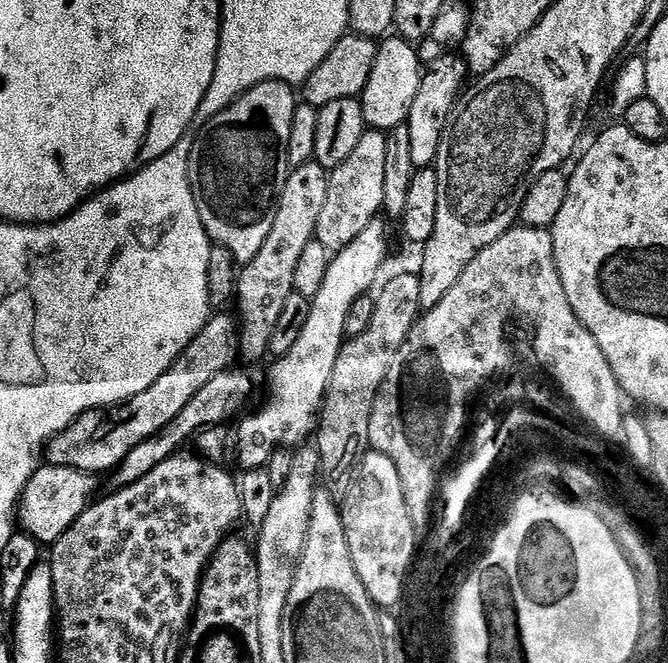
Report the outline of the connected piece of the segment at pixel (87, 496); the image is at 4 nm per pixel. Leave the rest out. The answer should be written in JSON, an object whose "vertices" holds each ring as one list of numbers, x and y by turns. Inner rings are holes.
{"vertices":[[62,465,42,466,34,473,26,490,20,496,18,524,27,535,34,537,42,546,51,546,78,522,78,518,93,503,97,477,80,469]]}

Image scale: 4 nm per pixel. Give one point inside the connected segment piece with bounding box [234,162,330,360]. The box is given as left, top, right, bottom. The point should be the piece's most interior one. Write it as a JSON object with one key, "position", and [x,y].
{"position":[262,286]}

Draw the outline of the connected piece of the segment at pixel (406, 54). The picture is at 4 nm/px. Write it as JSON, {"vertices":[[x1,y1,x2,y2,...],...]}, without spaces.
{"vertices":[[399,34,389,35,379,41,374,58,374,70,370,70,370,82,366,82,366,90,362,97,364,117,369,129,391,133,391,128,407,125,410,106,414,106,414,98,418,94,422,63,416,53,417,45,405,40]]}

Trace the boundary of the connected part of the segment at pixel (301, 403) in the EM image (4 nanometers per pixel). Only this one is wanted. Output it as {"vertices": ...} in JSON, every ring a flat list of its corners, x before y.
{"vertices":[[380,218,372,220,370,226,366,226,366,230,362,230,362,234,354,238,354,242,350,242,350,246,333,255,330,270,326,270,322,287,318,290,318,294,314,294,310,306,310,318,306,318,306,326,302,326,302,334,298,334,298,342,294,342,294,346,290,346,288,353,279,357,275,361,276,365,268,372,268,405,258,409,249,420,242,421,240,429,238,427,235,429,241,469,267,468,274,453,303,445,307,441,304,439,308,435,309,439,317,431,320,413,324,407,324,396,328,392,330,378,334,374,334,362,338,362,338,354,346,339,346,316,350,306,358,298,369,295,373,291,372,283,378,268,390,255,388,228,382,221,383,219]]}

